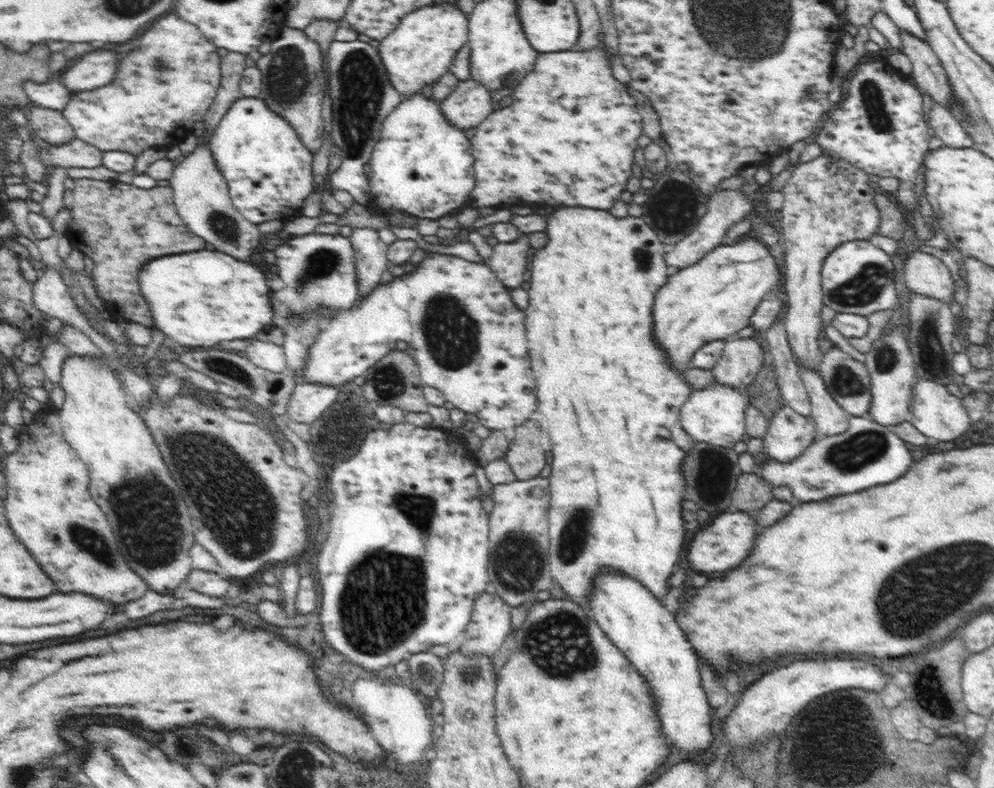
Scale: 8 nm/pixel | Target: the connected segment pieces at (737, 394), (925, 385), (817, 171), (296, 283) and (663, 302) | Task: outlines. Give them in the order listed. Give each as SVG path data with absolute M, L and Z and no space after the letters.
M714 384L710 388L693 389L680 411L682 428L695 442L708 442L724 448L733 448L746 434L744 412L752 405L752 394L746 389L727 384Z
M921 379L914 384L912 415L913 425L922 431L924 436L938 442L950 442L950 440L960 438L970 428L971 423L970 415L960 398L952 396L945 385L926 379Z
M820 155L815 159L808 161L807 163L799 163L796 168L791 172L791 175L787 178L787 181L783 184L781 188L781 193L783 194L783 205L781 208L781 217L780 226L779 226L779 240L780 244L784 246L785 256L784 256L784 288L786 288L786 298L788 298L788 302L785 304L788 307L785 308L786 318L785 318L785 327L786 333L788 334L788 341L790 349L793 352L793 356L806 367L806 369L810 369L810 371L819 371L819 365L821 364L819 358L821 355L820 346L818 346L818 340L823 337L824 331L824 322L820 318L820 312L822 312L823 306L823 288L822 279L821 279L821 270L823 267L824 259L834 250L836 247L839 247L840 244L844 244L848 241L855 240L869 240L872 235L877 234L877 230L880 224L880 213L879 209L876 208L875 205L875 194L876 190L870 185L868 185L868 174L866 174L863 170L848 164L848 162L844 162L844 160L840 160L840 158L832 158L832 156L823 156Z
M309 233L285 241L276 242L276 266L278 266L278 276L286 284L282 290L272 294L272 306L280 308L286 306L288 316L306 316L308 312L316 308L327 308L331 312L329 320L334 318L335 313L340 310L348 310L355 306L359 293L357 284L356 263L354 258L354 247L348 237L342 235Z
M748 238L733 245L722 244L711 250L702 258L686 268L680 269L668 277L667 283L659 288L653 304L653 326L656 343L668 352L674 369L682 372L694 354L704 344L714 340L728 340L744 329L758 308L762 297L778 284L780 271L778 264L768 247L754 238Z

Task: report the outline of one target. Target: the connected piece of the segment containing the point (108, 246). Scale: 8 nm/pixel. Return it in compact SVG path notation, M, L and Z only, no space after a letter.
M74 179L73 207L71 221L68 224L66 236L74 248L94 261L91 272L92 281L98 291L98 303L106 315L115 321L136 322L153 328L153 318L149 306L139 287L140 266L152 258L180 254L180 252L194 252L204 250L204 240L196 238L193 232L180 220L177 210L174 210L173 190L169 186L156 186L150 190L142 190L130 184L120 184L118 180Z

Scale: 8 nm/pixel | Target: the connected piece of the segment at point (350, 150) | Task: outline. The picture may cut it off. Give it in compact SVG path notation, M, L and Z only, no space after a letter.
M334 41L329 46L329 95L332 99L331 138L341 150L341 165L330 176L330 191L347 190L358 204L366 205L372 199L370 183L364 166L383 130L384 119L403 101L392 86L378 49L363 41Z

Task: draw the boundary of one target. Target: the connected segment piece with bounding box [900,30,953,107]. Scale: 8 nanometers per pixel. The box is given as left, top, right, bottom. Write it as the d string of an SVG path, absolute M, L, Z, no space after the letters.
M900 30L902 52L910 59L910 78L922 94L928 93L934 102L947 106L953 99L953 90L946 71L926 41Z

